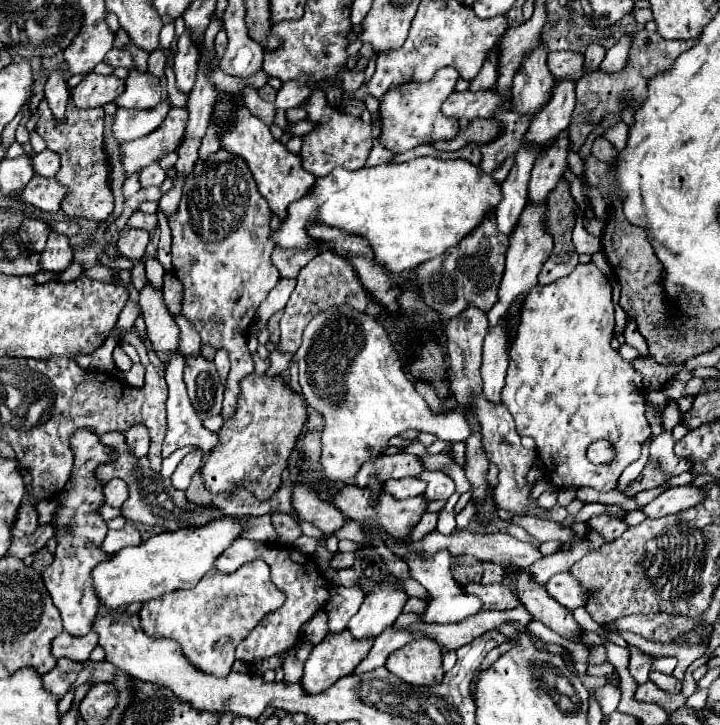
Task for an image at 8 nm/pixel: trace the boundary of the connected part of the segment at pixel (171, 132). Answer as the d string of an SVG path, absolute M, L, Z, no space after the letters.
M170 108L168 116L154 132L132 142L122 142L120 154L122 154L122 166L126 170L126 176L146 168L148 164L158 162L164 154L174 152L184 132L186 120L188 120L186 108Z

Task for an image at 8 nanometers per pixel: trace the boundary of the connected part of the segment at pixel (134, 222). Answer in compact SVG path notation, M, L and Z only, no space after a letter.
M134 212L128 218L128 226L132 228L142 228L142 230L152 230L156 226L156 214L144 214L144 212Z

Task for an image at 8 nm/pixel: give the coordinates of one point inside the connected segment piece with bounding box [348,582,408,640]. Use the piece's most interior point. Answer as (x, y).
(380, 608)

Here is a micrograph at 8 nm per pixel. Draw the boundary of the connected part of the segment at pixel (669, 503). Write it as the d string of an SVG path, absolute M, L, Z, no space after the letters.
M680 486L680 488L668 488L666 492L658 494L652 502L642 506L640 510L646 514L646 518L664 518L670 514L678 514L682 510L688 510L700 502L700 488L696 486Z

